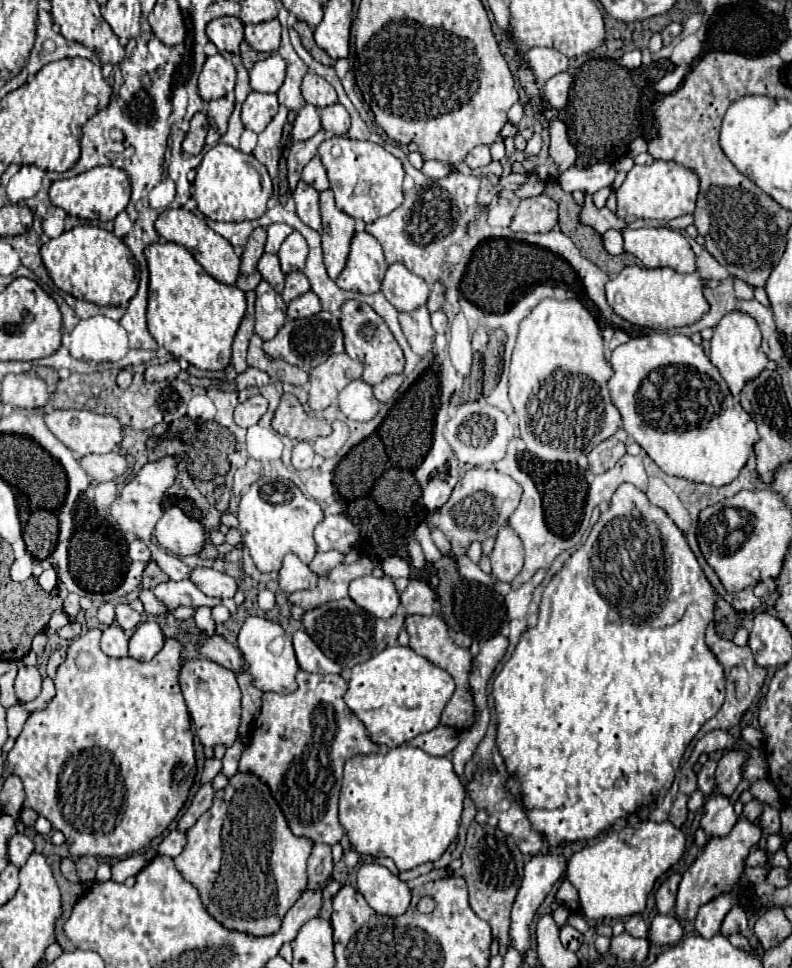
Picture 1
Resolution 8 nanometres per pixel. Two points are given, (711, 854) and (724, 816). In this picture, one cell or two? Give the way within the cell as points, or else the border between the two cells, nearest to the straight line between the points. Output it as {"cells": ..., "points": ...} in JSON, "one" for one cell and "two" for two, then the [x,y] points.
{"cells":"two","points":[[709,837],[725,837],[726,835],[729,835],[730,831],[734,828],[734,825],[736,824],[736,821],[739,819],[739,817]]}

